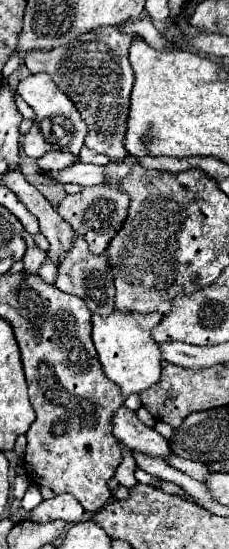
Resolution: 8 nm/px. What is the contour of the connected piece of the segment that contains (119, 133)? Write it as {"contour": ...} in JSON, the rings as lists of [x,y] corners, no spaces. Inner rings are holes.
{"contour":[[[111,27],[111,35],[91,31],[65,47],[57,47],[51,51],[29,51],[25,55],[25,67],[31,73],[39,71],[49,73],[57,87],[75,103],[75,107],[79,109],[81,117],[89,127],[85,145],[107,157],[127,155],[123,147],[123,133],[127,125],[129,95],[135,79],[127,55],[135,39],[137,39],[135,33],[123,33],[117,27]]]}

